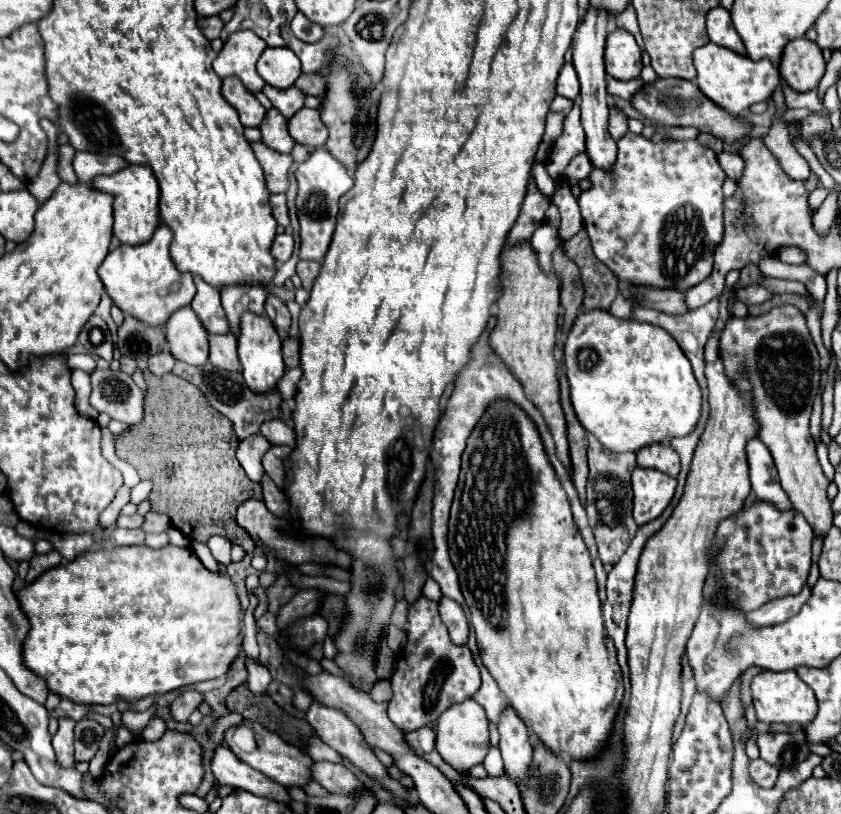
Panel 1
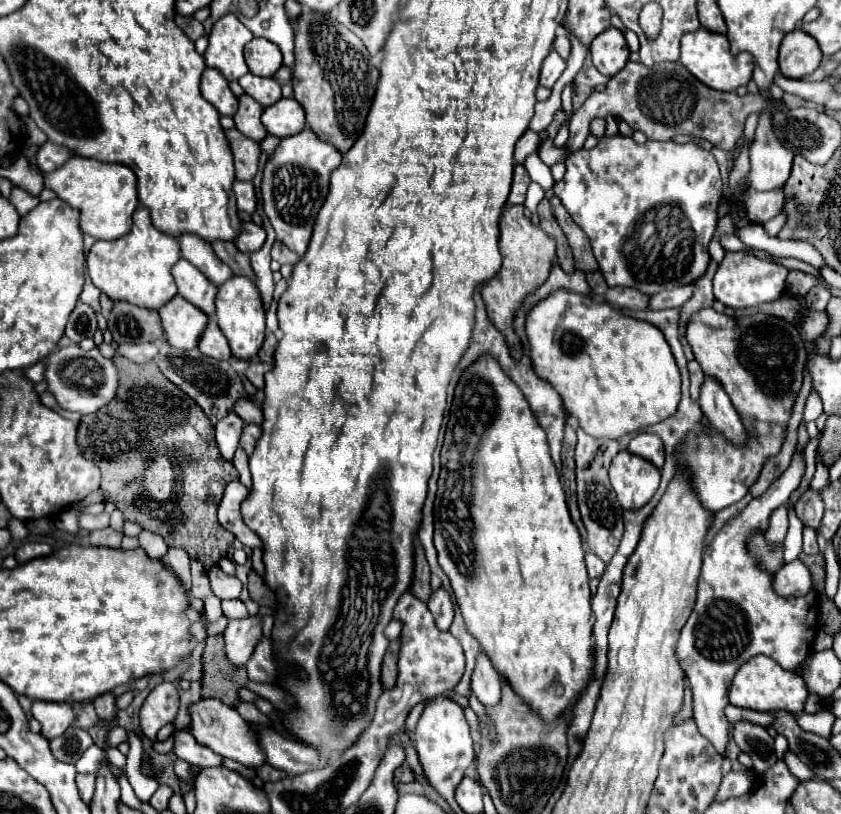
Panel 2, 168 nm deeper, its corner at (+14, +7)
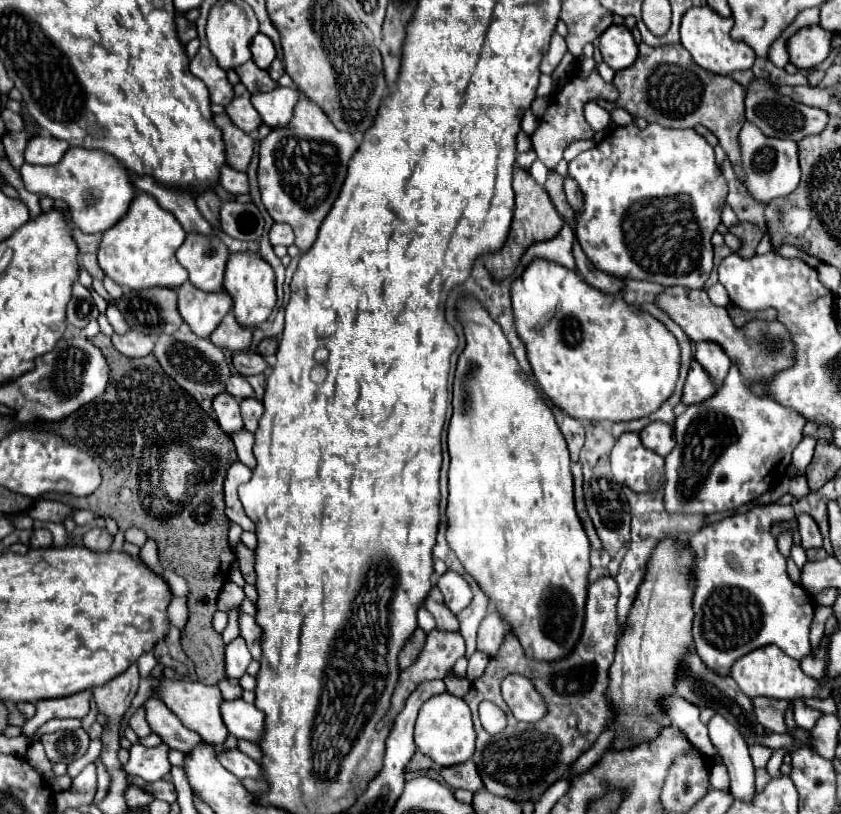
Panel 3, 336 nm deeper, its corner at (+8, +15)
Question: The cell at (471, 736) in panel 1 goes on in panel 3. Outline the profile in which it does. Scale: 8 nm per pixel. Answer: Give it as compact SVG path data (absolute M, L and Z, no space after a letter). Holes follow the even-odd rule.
M451 693L435 695L425 701L415 723L415 745L439 767L451 767L471 759L475 751L475 729L467 703Z

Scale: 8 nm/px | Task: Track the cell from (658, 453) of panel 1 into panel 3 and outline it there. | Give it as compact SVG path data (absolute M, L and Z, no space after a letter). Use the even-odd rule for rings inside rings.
M655 421L649 423L641 433L641 441L647 449L659 453L659 455L667 455L671 453L671 449L675 447L675 437L673 437L673 427L669 423L663 421Z

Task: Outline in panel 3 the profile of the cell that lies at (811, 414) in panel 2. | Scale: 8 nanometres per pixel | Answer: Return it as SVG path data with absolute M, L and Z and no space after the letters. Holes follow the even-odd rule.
M733 363L731 369L729 369L727 379L725 379L725 383L723 383L723 387L719 389L719 393L717 393L715 397L703 401L701 405L691 405L691 407L687 407L687 411L675 419L675 427L673 427L673 429L675 429L675 441L677 441L677 445L675 445L675 449L665 457L667 481L665 481L663 491L665 491L665 509L667 509L667 513L669 513L669 515L675 515L675 513L681 513L681 515L695 515L695 513L711 515L711 513L723 513L723 511L731 511L731 509L737 509L737 507L741 507L741 505L753 503L757 497L761 497L761 495L771 487L771 483L773 483L775 479L783 477L785 469L787 469L789 463L791 463L791 453L793 453L793 449L795 449L797 443L803 439L801 431L803 431L805 423L807 423L807 421L795 410L783 407L783 405L775 403L773 399L753 395L753 393L749 391L749 387L743 385L739 367Z

